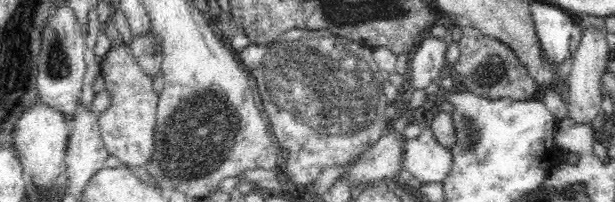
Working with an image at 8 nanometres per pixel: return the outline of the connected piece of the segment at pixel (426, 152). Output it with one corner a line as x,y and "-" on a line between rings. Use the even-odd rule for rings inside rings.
422,123
421,135
417,139
406,139
403,143
403,167
421,183
442,183
453,165
453,154
434,139
433,130

